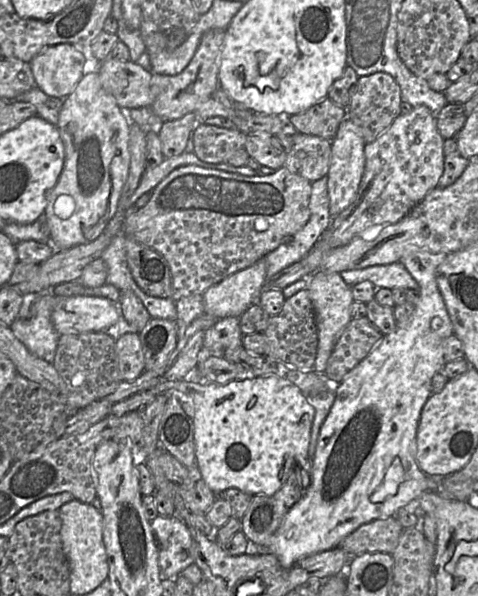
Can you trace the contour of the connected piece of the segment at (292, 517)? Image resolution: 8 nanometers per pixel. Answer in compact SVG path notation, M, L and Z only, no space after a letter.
M421 249L401 258L399 262L419 284L420 300L413 316L407 322L397 323L396 329L385 334L376 347L339 382L335 401L320 429L309 489L288 511L271 543L261 547L249 540L246 554L274 554L284 568L291 568L302 558L337 547L362 524L392 516L422 492L438 492L446 476L426 475L420 469L416 460L416 434L422 409L433 394L432 378L446 364L444 341L454 334L436 279L437 268L448 254Z

